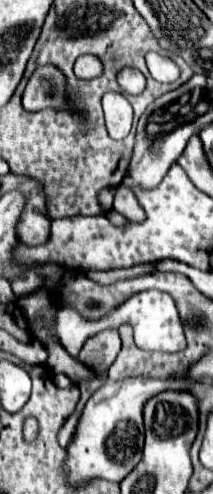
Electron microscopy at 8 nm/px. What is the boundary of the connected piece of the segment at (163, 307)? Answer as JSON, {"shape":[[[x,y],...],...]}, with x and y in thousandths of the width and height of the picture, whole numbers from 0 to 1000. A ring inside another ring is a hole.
{"shape":[[[681,587],[634,599],[615,599],[587,615],[568,615],[540,632],[521,632],[484,648],[399,648],[380,644],[352,628],[333,623],[277,623],[268,628],[268,648],[258,648],[258,676],[277,688],[333,688],[333,713],[371,717],[390,704],[399,688],[484,672],[484,668],[549,668],[568,656],[615,656],[624,668],[643,672],[643,700],[671,709],[765,709],[765,713],[840,713],[869,704],[869,680],[859,680],[859,660],[822,623],[822,611],[793,595],[746,591],[746,587]],[[362,664],[362,672],[343,672]]]}

